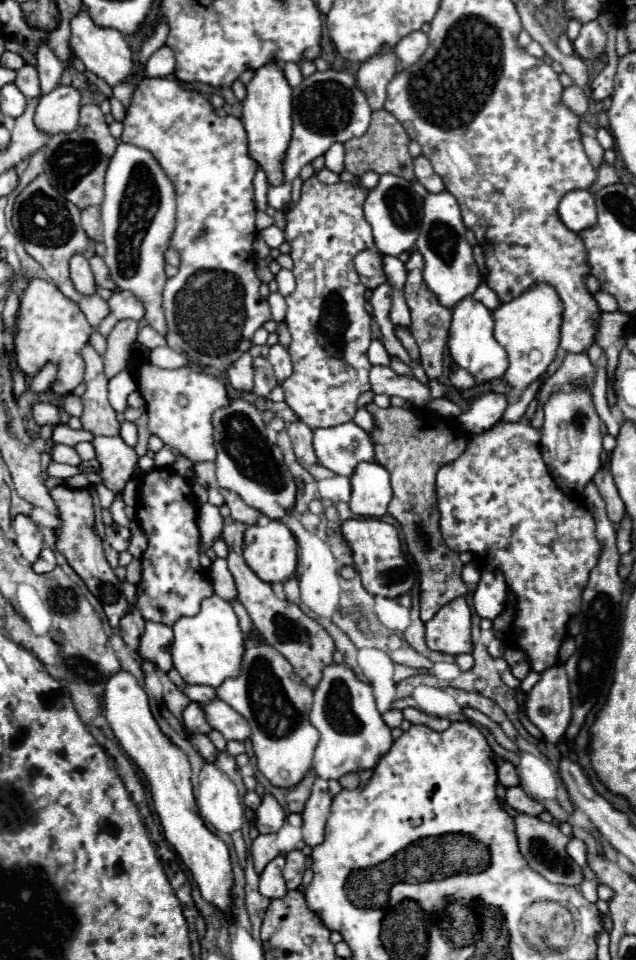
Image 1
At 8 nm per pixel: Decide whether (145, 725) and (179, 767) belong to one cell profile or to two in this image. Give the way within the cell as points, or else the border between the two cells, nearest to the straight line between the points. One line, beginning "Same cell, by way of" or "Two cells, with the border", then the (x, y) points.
Same cell, by way of (165, 748)

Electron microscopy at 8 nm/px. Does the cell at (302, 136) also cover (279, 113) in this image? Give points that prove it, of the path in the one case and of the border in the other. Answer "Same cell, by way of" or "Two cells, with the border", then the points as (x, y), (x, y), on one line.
Two cells, with the border (270, 186), (282, 185), (285, 180), (283, 163), (293, 132), (293, 89)

